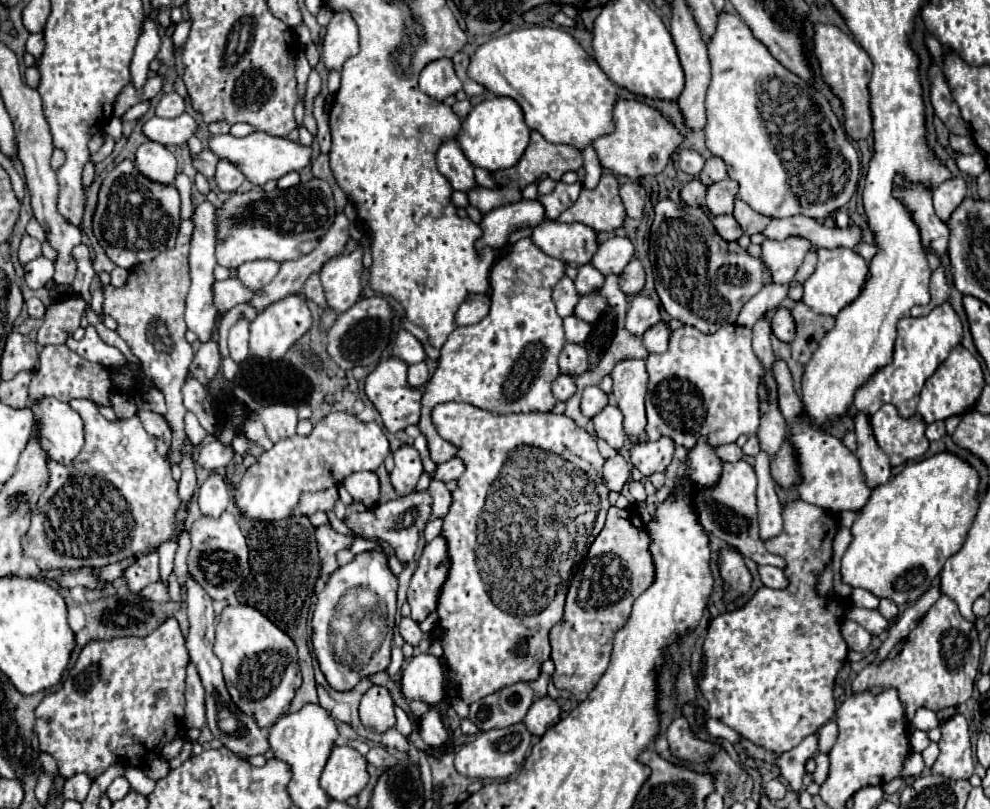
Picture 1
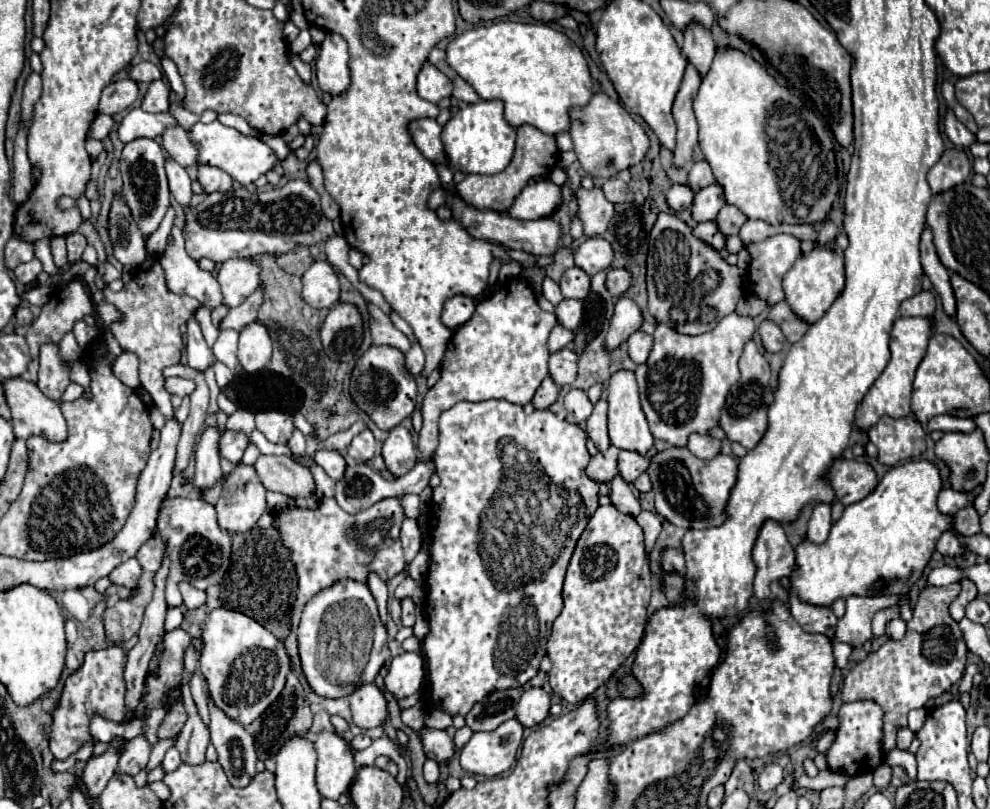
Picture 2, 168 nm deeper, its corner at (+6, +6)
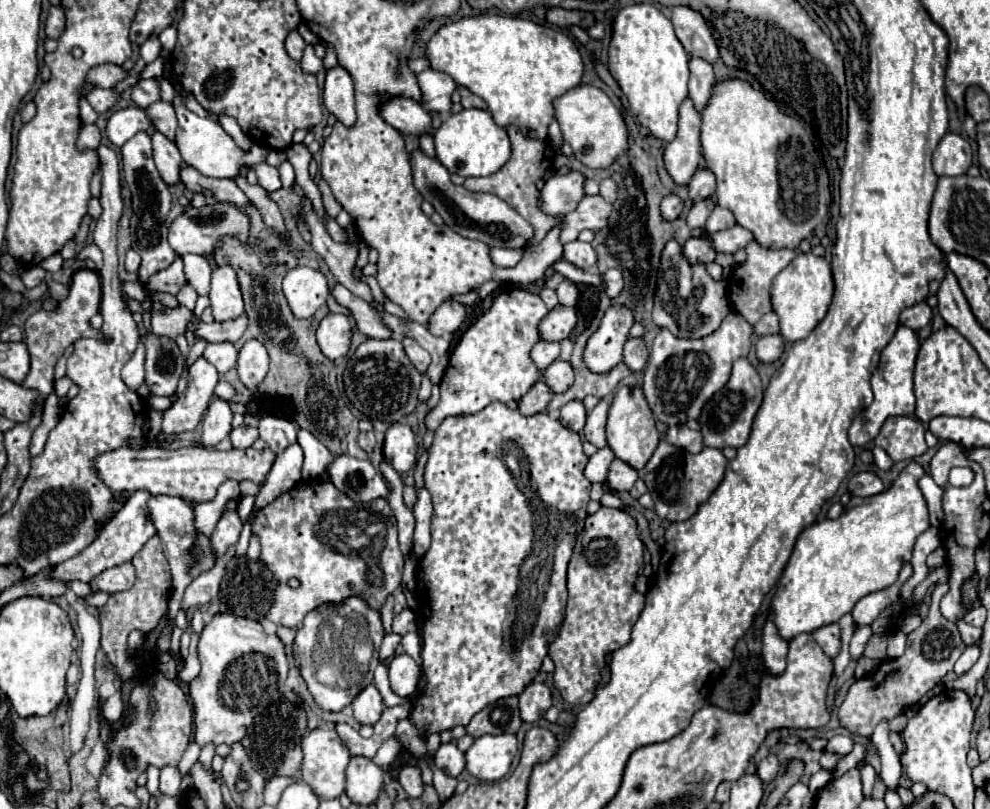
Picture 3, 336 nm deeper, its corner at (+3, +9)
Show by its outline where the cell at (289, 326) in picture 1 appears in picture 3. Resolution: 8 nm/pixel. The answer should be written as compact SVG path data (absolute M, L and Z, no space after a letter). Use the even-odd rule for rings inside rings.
M255 339L247 341L243 345L243 349L239 351L239 361L237 361L237 371L239 371L241 383L249 391L255 391L263 383L267 369L269 369L267 349Z

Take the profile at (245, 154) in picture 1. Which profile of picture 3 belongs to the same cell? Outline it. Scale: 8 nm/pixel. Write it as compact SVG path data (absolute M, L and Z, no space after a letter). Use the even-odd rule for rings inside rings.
M175 87L175 99L173 99L173 107L175 107L175 113L177 113L177 131L175 131L175 145L181 153L181 159L197 169L199 173L203 173L205 177L215 177L215 179L233 179L239 175L239 167L247 165L247 167L253 167L255 163L261 163L267 159L267 153L269 149L267 147L261 147L261 145L253 145L253 149L249 153L241 151L239 147L235 147L235 141L223 131L221 125L213 123L211 119L207 117L199 117L195 115L193 111L189 111L183 101L181 101L181 95L179 95L179 89Z

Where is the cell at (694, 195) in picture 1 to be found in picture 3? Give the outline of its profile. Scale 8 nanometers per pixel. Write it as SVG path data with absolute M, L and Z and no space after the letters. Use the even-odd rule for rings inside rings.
M669 195L661 201L661 213L663 213L665 221L677 219L681 215L681 211L683 211L683 201L677 195Z

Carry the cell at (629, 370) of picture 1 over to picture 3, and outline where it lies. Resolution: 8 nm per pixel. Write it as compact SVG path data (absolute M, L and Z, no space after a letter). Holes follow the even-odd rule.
M621 387L611 403L609 419L607 419L607 443L617 459L631 465L635 471L641 471L649 461L653 451L659 445L659 431L653 419L653 413L643 397L639 387Z

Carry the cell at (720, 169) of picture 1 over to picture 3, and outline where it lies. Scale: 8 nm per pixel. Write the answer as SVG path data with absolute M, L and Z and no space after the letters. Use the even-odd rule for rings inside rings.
M699 169L689 183L691 201L703 201L715 195L715 175L709 169Z

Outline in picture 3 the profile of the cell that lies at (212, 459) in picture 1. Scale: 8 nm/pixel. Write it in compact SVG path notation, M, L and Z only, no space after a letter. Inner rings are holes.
M241 425L241 427L235 427L231 431L231 441L233 441L235 449L247 449L247 447L251 447L257 437L259 437L257 427L249 427L249 425Z

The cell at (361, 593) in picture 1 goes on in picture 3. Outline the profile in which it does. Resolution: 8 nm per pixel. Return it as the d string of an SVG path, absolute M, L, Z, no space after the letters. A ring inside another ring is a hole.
M349 597L343 605L325 603L305 617L293 641L293 657L309 693L323 711L343 711L373 683L383 637L379 611L371 609L361 597Z

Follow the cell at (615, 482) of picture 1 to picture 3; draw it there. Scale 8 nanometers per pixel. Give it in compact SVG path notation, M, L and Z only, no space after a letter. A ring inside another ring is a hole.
M609 447L599 449L595 455L589 457L589 463L585 467L585 477L591 483L605 483L605 477L607 477L607 471L609 471L609 465L613 459L615 459L615 455Z

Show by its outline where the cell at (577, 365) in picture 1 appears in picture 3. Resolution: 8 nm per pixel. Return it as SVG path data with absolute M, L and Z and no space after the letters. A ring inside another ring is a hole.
M557 359L545 369L543 379L551 393L565 393L573 385L573 369L567 361Z

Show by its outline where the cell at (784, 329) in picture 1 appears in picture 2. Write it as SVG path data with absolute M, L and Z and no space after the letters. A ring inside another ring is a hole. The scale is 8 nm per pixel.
M764 320L758 328L762 344L768 352L780 352L784 346L784 334L780 332L780 328L776 328L776 324L772 324L772 320Z

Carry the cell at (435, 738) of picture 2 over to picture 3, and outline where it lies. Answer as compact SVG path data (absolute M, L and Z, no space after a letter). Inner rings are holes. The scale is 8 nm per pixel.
M447 743L441 745L435 753L435 765L451 777L457 777L465 769L465 755L457 749L457 745Z

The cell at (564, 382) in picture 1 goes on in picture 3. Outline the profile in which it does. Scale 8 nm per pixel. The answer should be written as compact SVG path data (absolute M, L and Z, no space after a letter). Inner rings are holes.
M537 381L521 399L519 399L519 411L525 417L531 417L535 413L545 411L545 407L549 405L553 393L549 391L549 387L543 381Z

